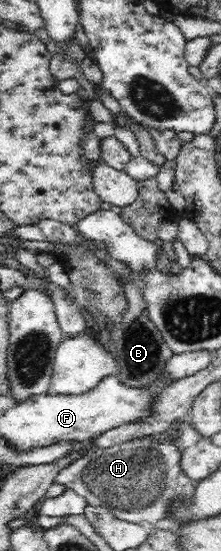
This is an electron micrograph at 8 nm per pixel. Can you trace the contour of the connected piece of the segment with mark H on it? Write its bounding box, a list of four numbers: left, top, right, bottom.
[53,434,195,528]

